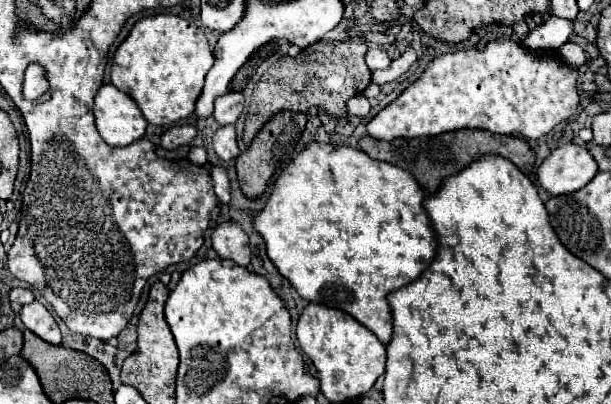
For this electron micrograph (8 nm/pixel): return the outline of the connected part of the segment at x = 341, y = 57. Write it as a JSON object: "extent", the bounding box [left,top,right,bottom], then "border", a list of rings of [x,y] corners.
{"extent":[245,39,371,147],"border":[[[351,39],[345,43],[321,41],[303,49],[297,57],[281,57],[277,65],[269,67],[269,71],[253,91],[253,101],[245,119],[245,145],[249,147],[253,137],[279,111],[307,113],[311,107],[321,107],[333,117],[347,117],[345,103],[351,97],[363,93],[371,83],[371,71],[365,63],[365,53],[367,45],[361,39]]]}

